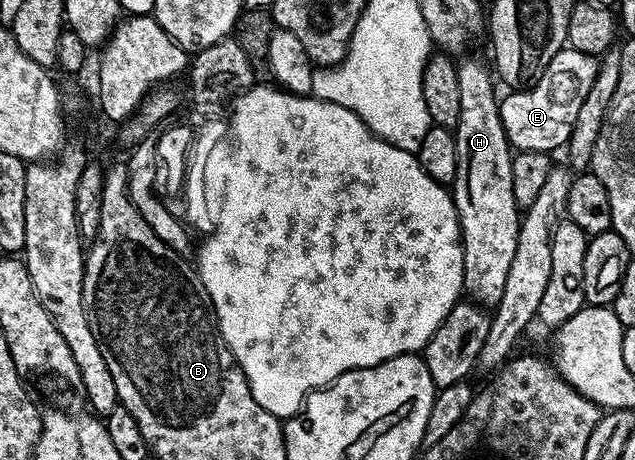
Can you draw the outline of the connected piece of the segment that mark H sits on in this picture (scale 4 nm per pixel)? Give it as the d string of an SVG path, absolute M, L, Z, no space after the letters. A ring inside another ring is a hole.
M479 61L458 62L461 87L461 119L455 128L457 175L453 186L455 210L459 216L459 233L463 237L463 293L480 307L495 307L505 295L506 279L517 253L521 211L513 199L513 150L505 135L499 114L500 98L495 97L493 73Z

